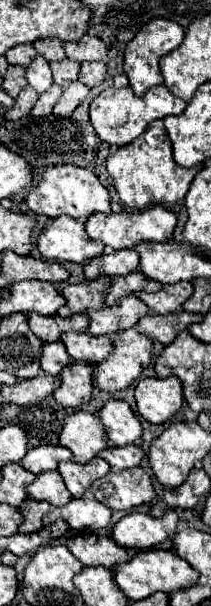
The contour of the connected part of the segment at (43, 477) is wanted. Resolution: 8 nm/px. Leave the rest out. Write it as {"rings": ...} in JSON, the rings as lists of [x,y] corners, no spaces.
{"rings":[[[58,471],[40,473],[34,479],[34,483],[28,485],[26,495],[28,495],[28,499],[46,501],[50,505],[64,505],[64,503],[70,501],[68,489],[64,487],[64,481],[60,479],[60,473]]]}

